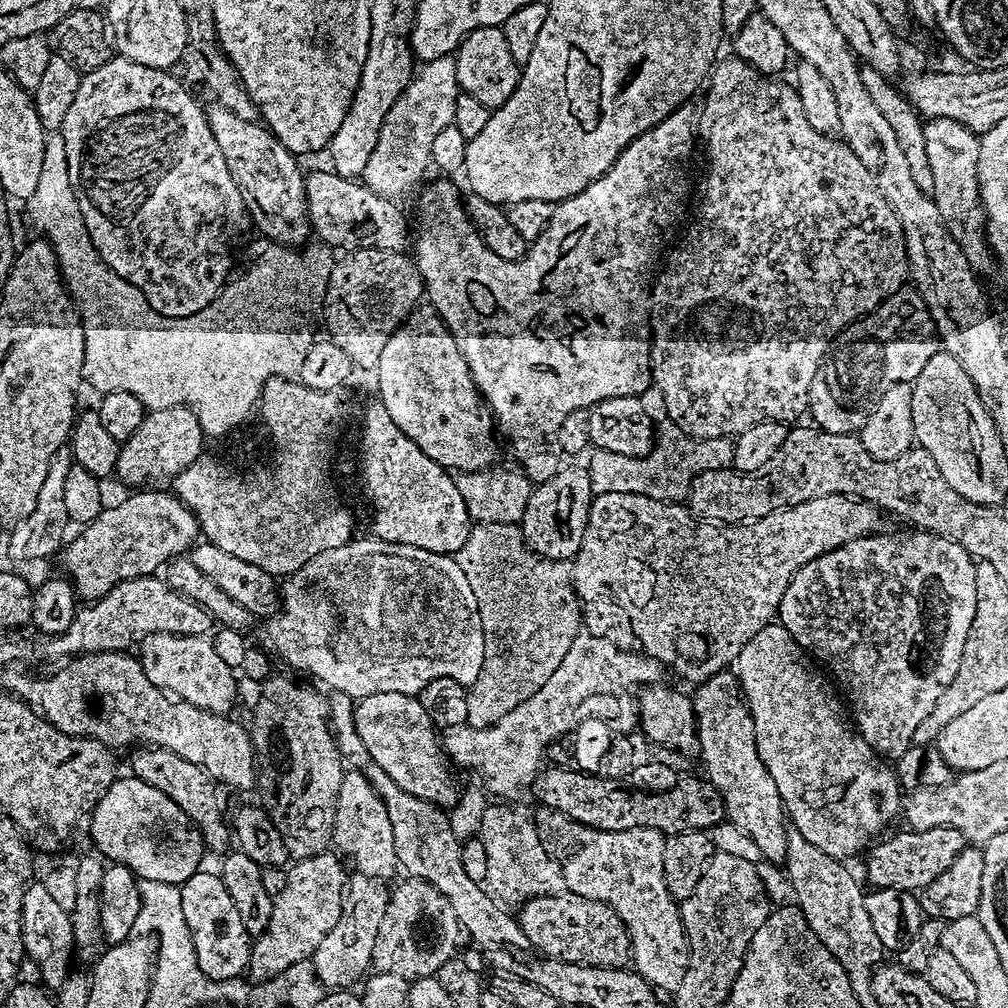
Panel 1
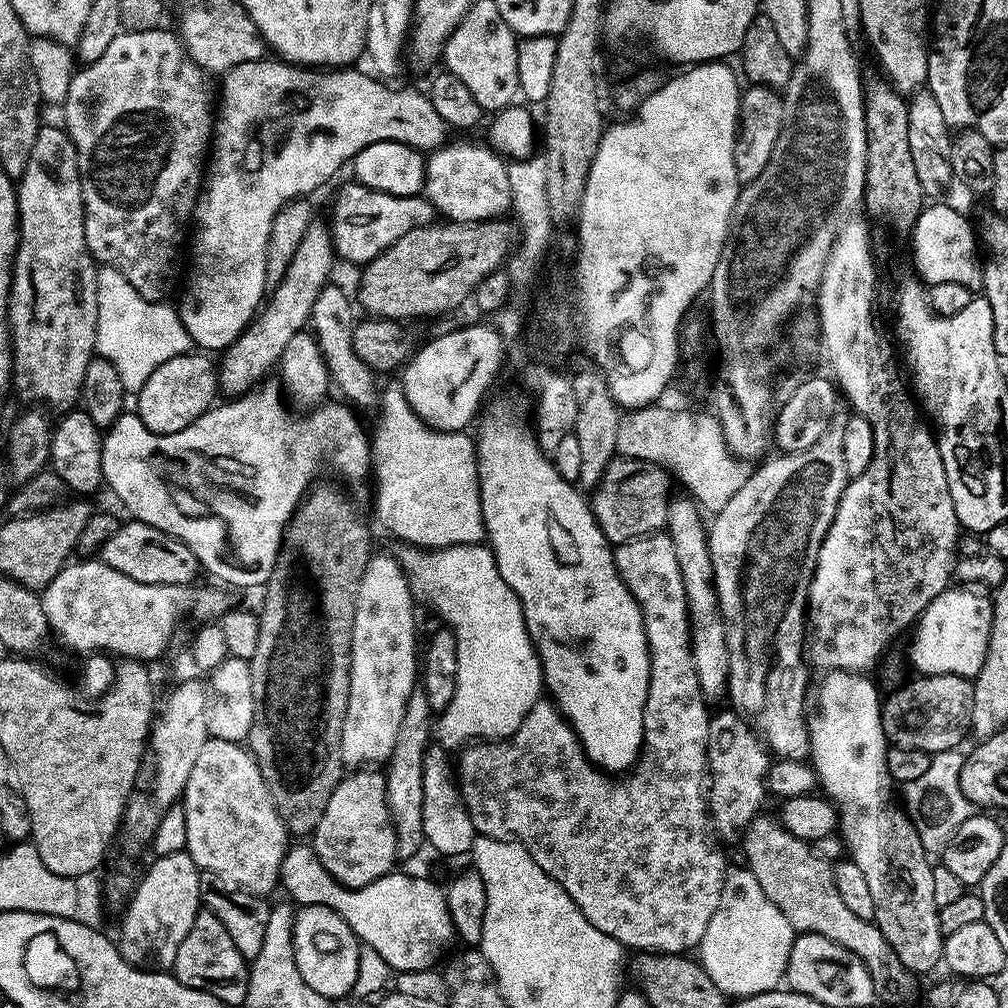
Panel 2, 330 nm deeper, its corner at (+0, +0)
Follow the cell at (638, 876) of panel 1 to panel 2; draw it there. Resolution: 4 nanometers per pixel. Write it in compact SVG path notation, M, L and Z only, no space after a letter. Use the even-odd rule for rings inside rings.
M663 531L653 532L646 536L634 536L624 544L615 545L614 559L625 588L628 588L630 594L634 594L634 598L640 603L646 630L646 642L650 650L650 686L644 707L644 745L640 747L640 759L632 765L627 774L621 775L619 778L597 768L584 753L584 747L580 745L576 731L569 726L559 708L552 703L551 699L541 698L532 707L530 714L526 714L522 726L518 726L518 730L514 730L514 734L510 734L505 740L469 743L459 753L461 756L460 764L458 760L458 783L464 805L468 807L477 833L482 836L493 836L499 840L517 840L530 854L530 858L534 858L534 862L538 862L538 866L542 866L542 870L546 870L546 874L550 874L550 878L554 878L554 882L558 882L562 886L562 890L566 890L566 894L570 894L570 898L578 906L578 910L582 910L582 914L586 914L586 918L595 928L602 930L602 934L610 934L610 938L614 938L628 950L636 948L635 950L640 952L688 954L691 953L691 948L693 951L699 945L702 934L706 934L706 926L710 926L710 918L714 918L714 910L718 910L726 871L725 853L723 851L720 853L716 849L717 841L710 831L708 819L706 781L708 779L709 705L698 686L698 674L694 670L692 625L688 618L688 599L686 590L682 586L682 570L678 570L678 554L674 554L674 542Z

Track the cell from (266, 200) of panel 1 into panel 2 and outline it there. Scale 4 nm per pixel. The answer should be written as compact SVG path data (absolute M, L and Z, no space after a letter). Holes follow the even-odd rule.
M336 282L328 283L318 294L318 302L314 302L311 331L324 355L324 362L335 390L337 388L345 396L341 397L357 409L375 409L381 398L382 388L379 383L376 385L377 373L373 372L370 366L366 366L366 362L362 362L362 358L358 358L358 353L354 350L354 330L357 323L358 316L352 313L352 304L348 301L347 294Z

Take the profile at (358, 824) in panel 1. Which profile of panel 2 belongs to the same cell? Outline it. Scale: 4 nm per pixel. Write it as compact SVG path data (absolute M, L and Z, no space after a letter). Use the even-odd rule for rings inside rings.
M373 555L358 586L354 614L350 690L340 747L345 769L387 765L394 742L398 742L406 702L418 688L416 612L412 603L412 588L395 555Z

